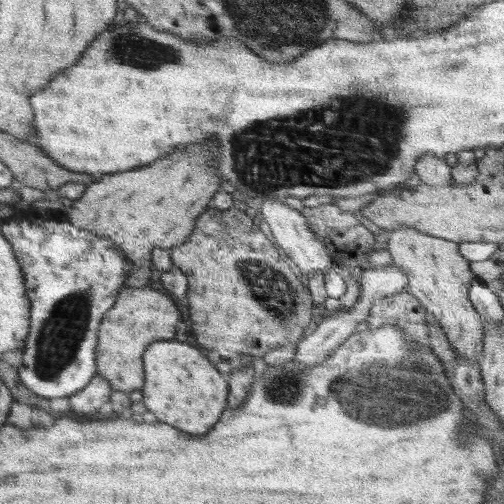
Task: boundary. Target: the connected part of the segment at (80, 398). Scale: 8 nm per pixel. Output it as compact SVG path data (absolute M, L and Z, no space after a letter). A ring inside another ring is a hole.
M94 375L93 380L82 391L67 397L69 410L76 416L92 416L102 404L110 402L112 391L110 383L103 376Z

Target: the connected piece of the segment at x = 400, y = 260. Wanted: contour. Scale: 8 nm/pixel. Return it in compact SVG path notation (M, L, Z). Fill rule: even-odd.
M401 224L391 230L388 250L394 264L406 273L406 290L436 318L453 351L464 360L475 363L476 354L484 350L485 328L482 328L480 313L469 299L472 268L470 261L461 255L460 244Z

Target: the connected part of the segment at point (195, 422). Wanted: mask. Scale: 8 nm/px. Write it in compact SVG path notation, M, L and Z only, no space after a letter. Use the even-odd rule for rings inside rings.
M162 340L146 352L146 366L144 366L145 384L142 390L144 406L160 420L166 424L174 424L174 428L181 429L182 432L202 436L206 434L220 418L220 414L226 410L226 396L228 394L228 384L220 376L220 372L200 354L200 350L188 346L186 342L178 340Z

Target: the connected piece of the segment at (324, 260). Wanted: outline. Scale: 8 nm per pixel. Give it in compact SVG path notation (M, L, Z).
M270 198L263 201L261 212L271 228L275 243L282 248L284 254L291 260L291 263L295 264L300 274L308 277L319 270L329 270L331 268L333 260L326 252L324 243L308 229L308 221L306 221L300 211L282 203L282 200Z

